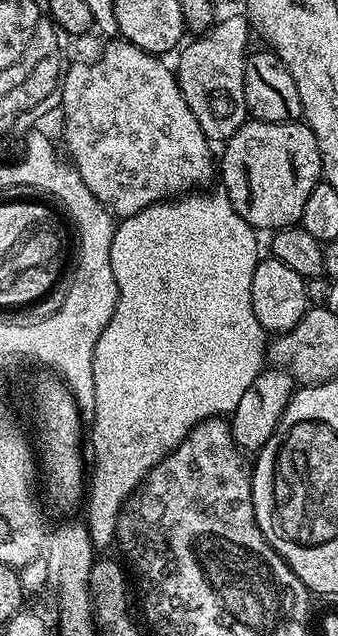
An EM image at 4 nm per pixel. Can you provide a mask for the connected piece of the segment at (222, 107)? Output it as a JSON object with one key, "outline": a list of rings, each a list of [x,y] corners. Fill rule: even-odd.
{"outline":[[[236,17],[234,19],[219,18],[196,40],[189,41],[179,50],[178,61],[174,63],[175,77],[177,85],[180,87],[181,94],[184,95],[185,102],[191,108],[197,122],[200,123],[201,130],[207,140],[217,143],[228,141],[240,126],[246,123],[248,114],[246,111],[246,100],[244,99],[244,67],[248,56],[248,37],[252,29],[247,18]]]}

